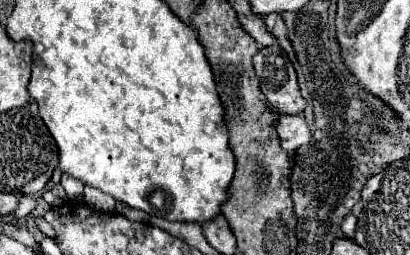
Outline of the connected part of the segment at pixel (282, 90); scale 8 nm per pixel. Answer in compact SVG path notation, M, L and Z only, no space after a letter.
M277 43L259 49L253 63L259 77L259 87L275 113L295 115L305 109L305 99L299 93L295 69Z

